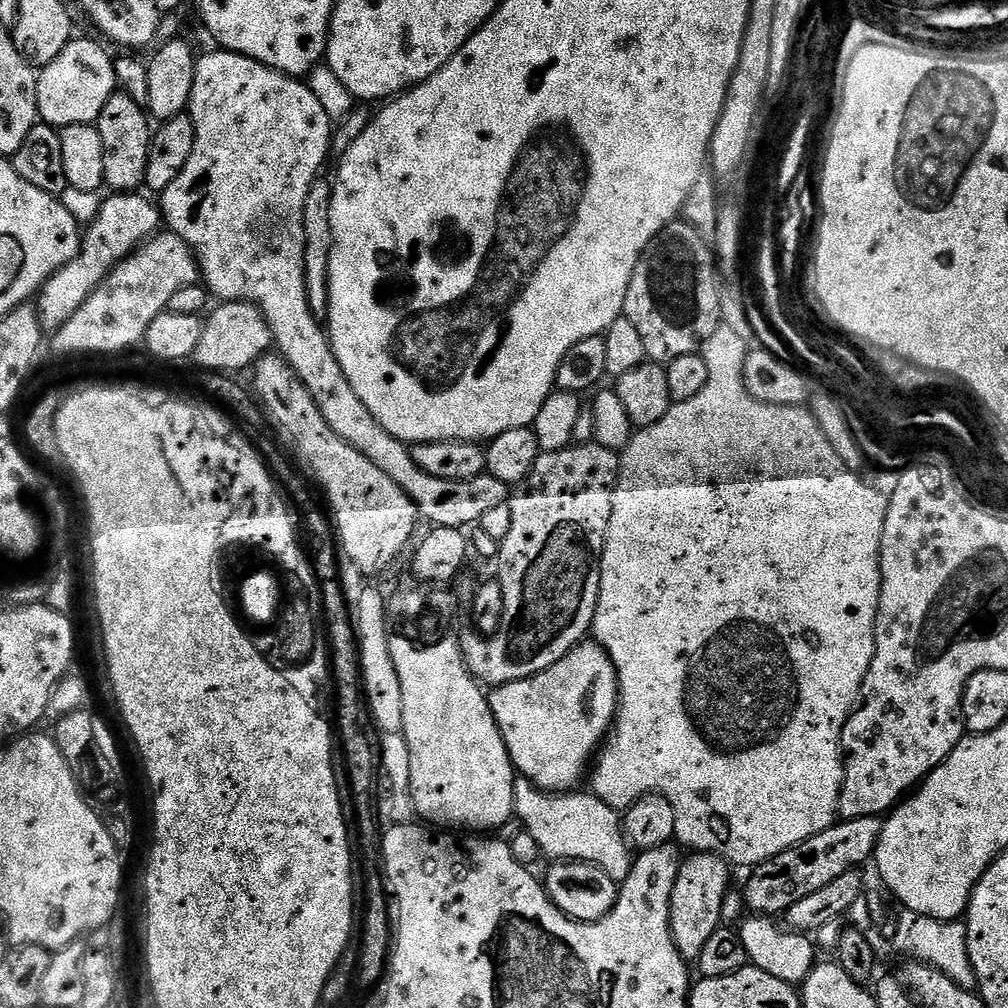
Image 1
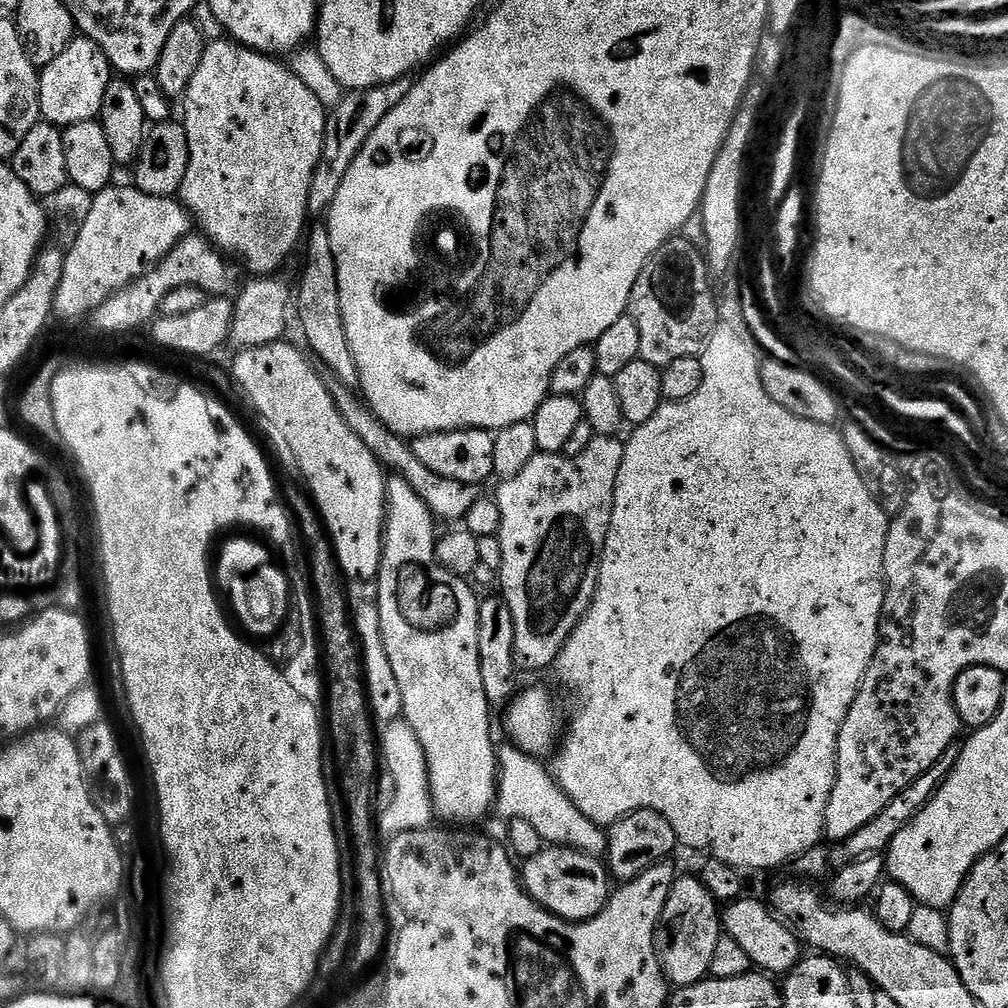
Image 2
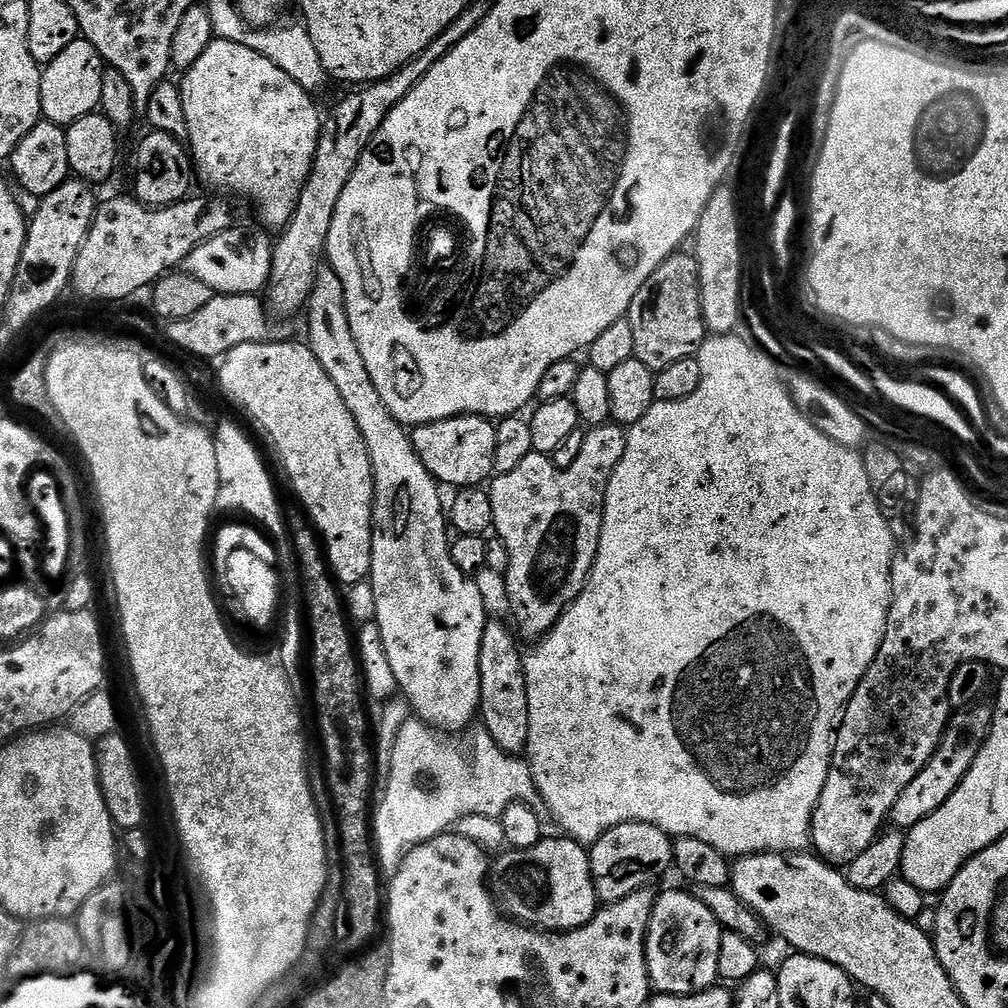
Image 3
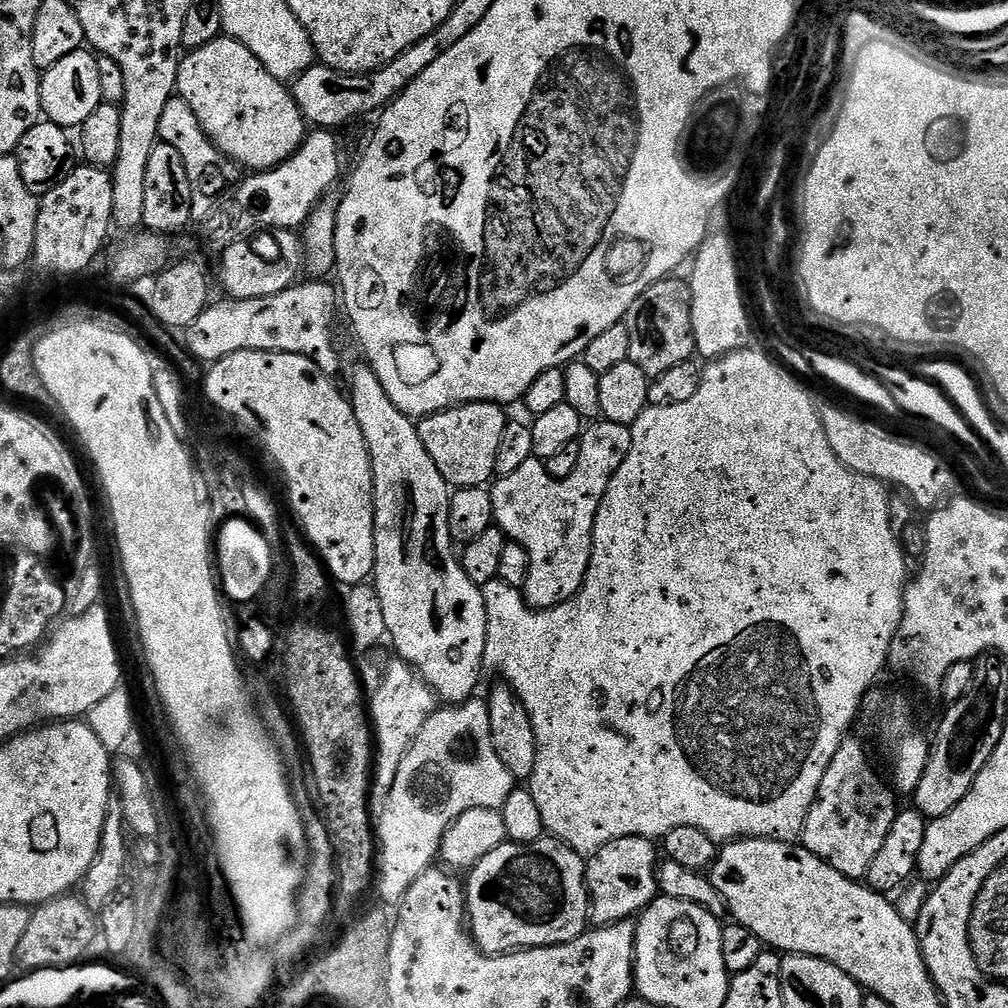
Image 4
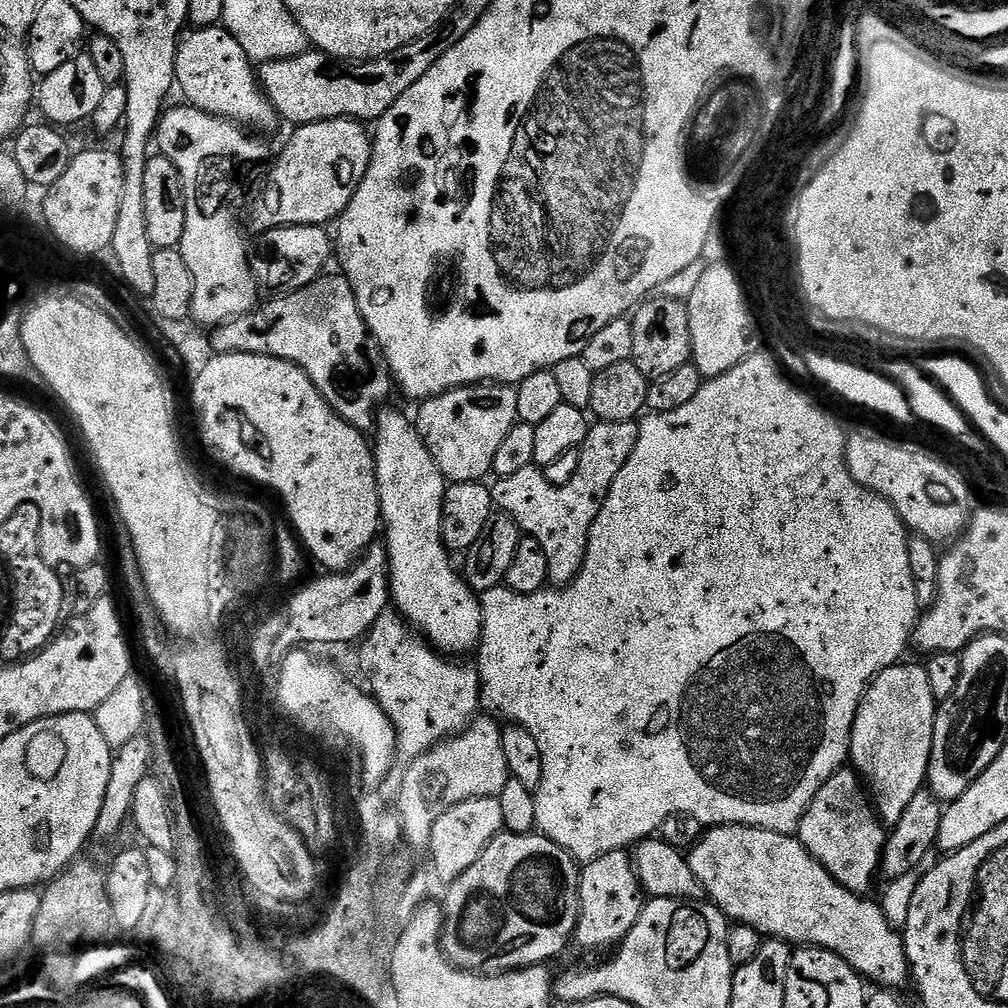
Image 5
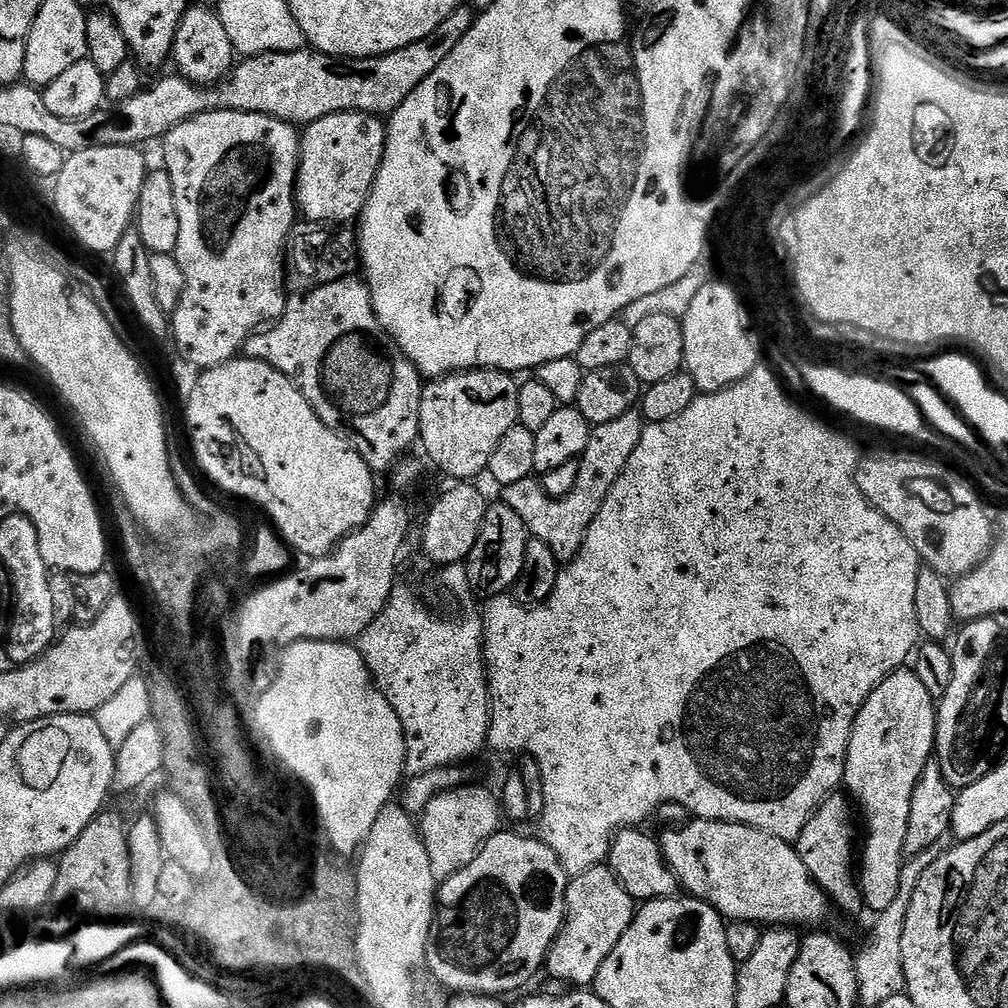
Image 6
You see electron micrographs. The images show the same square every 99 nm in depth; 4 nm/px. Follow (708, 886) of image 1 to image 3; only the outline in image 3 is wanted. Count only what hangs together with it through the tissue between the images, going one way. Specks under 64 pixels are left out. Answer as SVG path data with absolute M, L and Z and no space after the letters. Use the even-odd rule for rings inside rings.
M660 892L652 907L652 917L648 923L648 934L644 937L644 953L648 959L648 977L657 993L665 992L675 996L689 996L713 987L718 980L718 942L722 929L718 918L700 899L689 892Z

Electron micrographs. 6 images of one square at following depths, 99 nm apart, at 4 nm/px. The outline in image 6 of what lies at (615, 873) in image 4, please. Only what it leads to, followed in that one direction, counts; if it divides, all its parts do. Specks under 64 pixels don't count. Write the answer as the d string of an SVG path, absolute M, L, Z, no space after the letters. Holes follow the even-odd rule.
M597 866L571 877L566 890L564 925L548 951L547 975L566 986L595 985L602 962L610 958L637 911L637 901L624 889L622 882L618 882L611 868Z

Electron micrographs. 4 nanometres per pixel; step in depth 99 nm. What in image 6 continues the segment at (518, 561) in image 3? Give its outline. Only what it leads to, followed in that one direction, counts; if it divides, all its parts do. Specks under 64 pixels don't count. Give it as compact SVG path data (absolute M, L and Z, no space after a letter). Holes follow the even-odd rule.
M636 410L622 414L622 418L614 418L614 422L595 425L584 455L579 459L578 482L574 485L574 490L570 490L570 494L566 494L566 498L557 500L550 498L540 489L539 479L536 478L514 482L514 486L506 486L502 489L503 503L508 504L510 510L514 510L514 514L518 514L518 518L522 518L522 522L535 539L546 542L546 546L550 546L550 550L554 550L554 558L560 561L561 565L570 563L582 550L586 530L590 530L590 522L594 522L594 514L598 514L598 510L602 510L602 502L606 502L606 494L610 494L610 486L614 486L614 482L618 482L626 462L630 462L630 454L634 454L634 446L638 446L638 438L642 438L644 426L645 421Z

